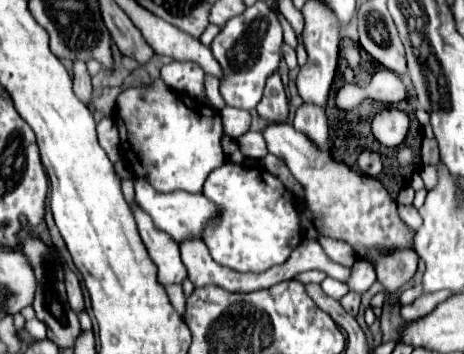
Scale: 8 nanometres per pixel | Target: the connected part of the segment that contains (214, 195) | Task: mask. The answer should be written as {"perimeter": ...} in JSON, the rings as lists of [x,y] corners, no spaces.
{"perimeter":[[[226,162],[208,176],[202,194],[222,208],[220,224],[208,228],[204,234],[204,244],[222,266],[240,272],[264,272],[286,262],[302,240],[292,194],[264,168]]]}

